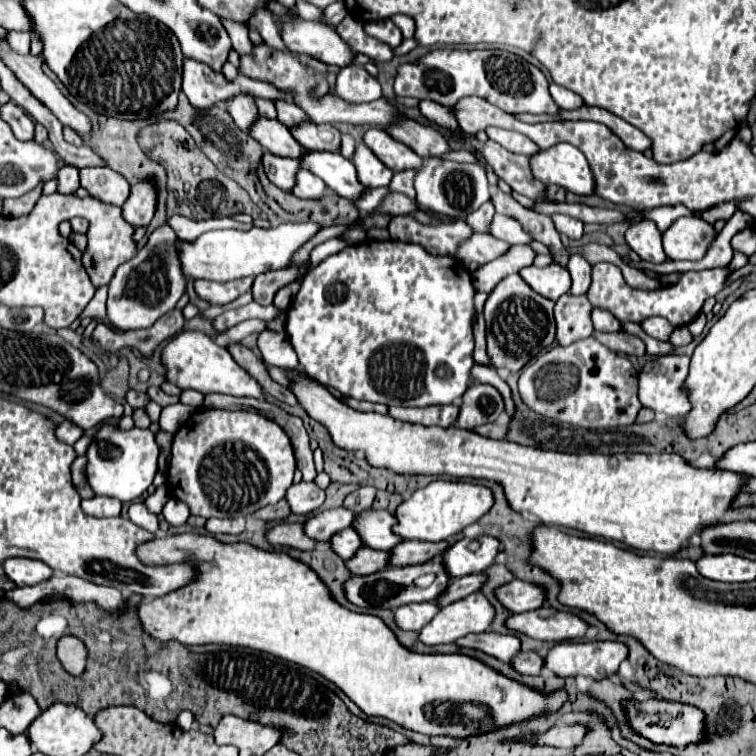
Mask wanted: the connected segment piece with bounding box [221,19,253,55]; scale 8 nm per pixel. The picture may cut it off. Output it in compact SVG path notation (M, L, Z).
M221 19L223 27L227 29L229 37L231 37L231 43L233 43L233 49L239 53L239 55L249 55L253 51L253 43L249 39L249 31L243 23L237 23L237 21L231 21L231 19Z

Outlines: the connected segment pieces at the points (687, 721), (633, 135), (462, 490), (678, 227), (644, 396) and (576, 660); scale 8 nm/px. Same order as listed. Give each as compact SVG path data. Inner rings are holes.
M647 699L647 701L623 701L623 711L627 717L629 727L649 739L651 743L665 743L673 747L685 747L687 743L695 743L701 737L705 737L705 717L697 707L685 705L685 703L671 703L671 701L659 701L659 699Z
M581 107L581 109L575 109L575 111L559 111L557 115L515 115L517 119L521 121L527 121L527 123L539 123L539 121L551 121L551 119L559 119L559 121L567 121L567 119L573 119L573 121L579 121L579 119L587 119L587 121L599 121L603 125L607 125L613 133L617 133L623 143L631 149L637 149L637 151L647 151L651 149L651 139L639 131L637 127L625 123L623 119L615 117L613 113L605 111L605 109L599 109L599 107Z
M437 479L423 489L417 489L407 501L397 507L397 525L393 527L393 533L405 541L445 541L451 535L461 533L467 525L477 523L491 509L491 505L493 495L483 485Z
M695 215L681 217L663 233L663 249L669 259L699 261L705 257L705 251L715 237L715 227L705 219Z
M661 355L657 361L649 361L639 373L639 401L643 407L663 413L667 417L685 417L691 411L685 379L689 373L689 357L685 355Z
M593 641L593 643L557 643L545 655L545 667L557 677L591 677L595 681L613 675L619 669L619 663L627 659L627 647L617 641Z

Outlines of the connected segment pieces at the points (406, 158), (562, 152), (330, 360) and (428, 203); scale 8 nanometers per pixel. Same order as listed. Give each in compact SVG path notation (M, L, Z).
M371 127L363 135L363 143L375 153L379 161L383 161L391 171L403 171L403 169L419 169L423 165L423 159L409 149L405 143L395 141L387 131L381 127Z
M559 143L549 151L533 155L531 167L533 175L545 185L557 185L585 197L595 193L593 173L585 155L569 143Z
M369 241L359 243L343 249L337 255L327 257L319 265L311 267L311 271L305 275L301 289L291 303L287 311L285 321L285 333L289 337L289 343L293 345L301 367L309 377L323 383L325 387L331 387L339 391L345 397L353 397L359 401L371 401L371 403L385 403L385 405L399 405L399 407L429 407L429 405L447 405L459 399L471 379L471 367L473 367L473 319L475 319L475 305L473 305L473 275L465 269L465 265L455 257L441 257L441 255L429 255L421 245L415 243L401 243L401 241Z
M437 157L427 159L425 165L417 171L415 191L417 191L417 201L423 207L435 213L459 217L459 219L465 219L469 213L473 213L485 201L491 199L487 173L479 163L455 163L455 161L443 161Z

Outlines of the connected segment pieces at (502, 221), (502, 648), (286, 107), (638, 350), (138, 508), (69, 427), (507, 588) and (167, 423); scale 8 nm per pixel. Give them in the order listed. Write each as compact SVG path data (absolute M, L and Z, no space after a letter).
M495 215L491 223L491 235L497 239L503 239L513 245L529 245L533 237L521 227L517 219L511 219L507 215Z
M493 631L481 633L481 635L467 635L455 641L455 645L459 647L471 647L471 649L479 649L499 661L509 663L513 659L513 655L521 649L521 643L515 635L499 635Z
M281 101L281 103L277 103L275 107L277 107L277 113L279 113L277 119L279 119L283 125L287 125L287 127L299 125L301 121L307 119L307 115L305 115L299 107L295 107L293 103L285 103L285 101Z
M627 331L595 333L595 339L599 339L605 347L609 347L613 351L619 351L623 355L635 355L635 357L645 355L645 343L637 335L631 335Z
M133 503L133 505L129 507L129 519L131 519L135 525L147 529L149 533L157 533L157 529L159 529L157 515L149 513L149 509L147 509L143 503Z
M63 421L63 423L59 425L59 429L57 429L57 437L59 437L61 441L69 443L69 445L73 445L77 439L81 439L83 433L85 433L85 431L83 431L81 427L75 427L73 421Z
M513 579L511 583L497 587L495 597L511 613L525 613L539 609L545 601L545 593L541 587L519 579Z
M175 403L175 405L167 405L163 411L161 411L161 419L159 419L159 425L165 433L171 433L175 435L179 431L179 427L191 417L195 409L189 407L189 405L183 405L183 403Z

